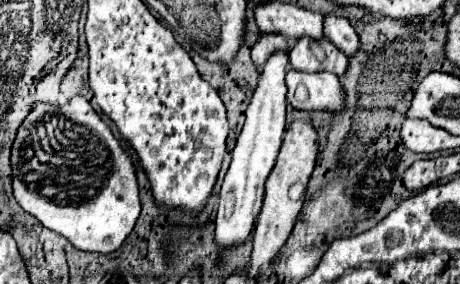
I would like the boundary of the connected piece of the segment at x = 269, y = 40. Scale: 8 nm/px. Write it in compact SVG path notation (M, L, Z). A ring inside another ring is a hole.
M264 34L254 46L252 46L252 62L256 64L258 70L264 68L266 60L278 52L278 50L290 50L288 40L284 36L276 36L276 34Z

